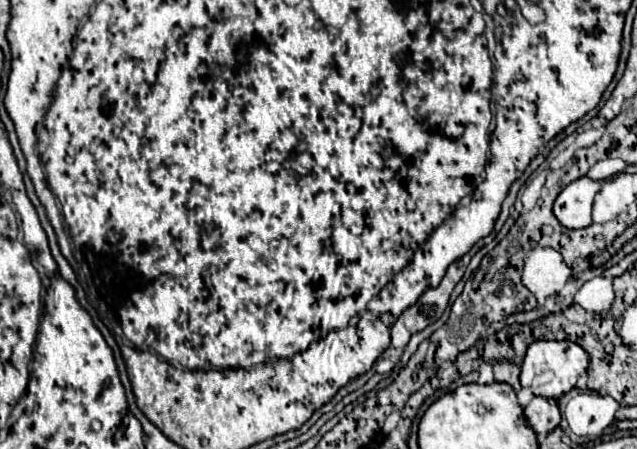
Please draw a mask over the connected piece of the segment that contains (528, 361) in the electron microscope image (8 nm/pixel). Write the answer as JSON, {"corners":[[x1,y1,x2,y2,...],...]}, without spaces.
{"corners":[[537,340,527,348,525,360,521,364,521,386,529,388,535,396,557,400,571,388,575,388,579,376,587,372,589,356,575,342,545,342]]}

